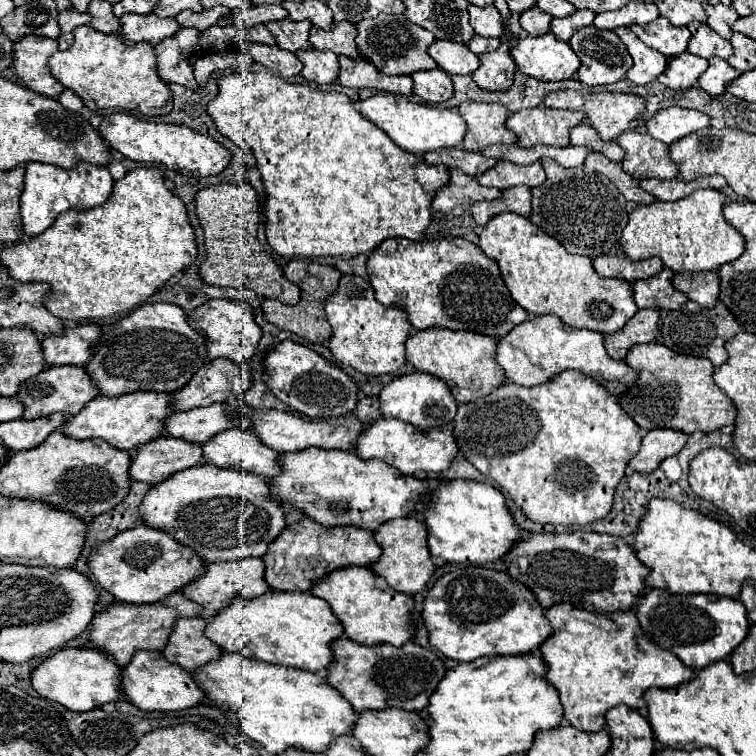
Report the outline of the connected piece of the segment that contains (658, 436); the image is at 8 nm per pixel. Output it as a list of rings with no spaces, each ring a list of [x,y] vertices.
[[[653,429],[643,437],[639,453],[629,461],[629,467],[639,473],[651,473],[659,463],[677,455],[687,443],[687,435],[675,429]]]

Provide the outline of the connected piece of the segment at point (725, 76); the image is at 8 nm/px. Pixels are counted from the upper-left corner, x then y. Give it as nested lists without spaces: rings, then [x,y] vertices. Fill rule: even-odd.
[[[711,57],[707,71],[699,77],[699,87],[705,89],[707,93],[721,95],[725,91],[725,85],[737,77],[739,77],[739,71],[733,69],[725,59]]]

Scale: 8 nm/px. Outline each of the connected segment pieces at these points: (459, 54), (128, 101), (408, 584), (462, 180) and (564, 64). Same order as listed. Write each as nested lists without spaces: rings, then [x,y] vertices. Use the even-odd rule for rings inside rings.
[[[433,41],[429,55],[447,75],[471,75],[479,67],[479,57],[471,53],[465,43]]]
[[[89,25],[73,31],[73,45],[67,51],[57,51],[49,59],[51,75],[75,95],[81,97],[85,107],[97,109],[123,109],[137,111],[145,117],[165,115],[173,109],[171,89],[163,83],[155,71],[157,59],[153,45],[137,43],[125,45],[119,35],[105,35]]]
[[[415,517],[387,521],[385,525],[381,525],[375,531],[375,539],[381,545],[383,555],[373,565],[373,571],[377,571],[377,575],[385,577],[387,583],[401,593],[423,591],[425,585],[429,583],[431,575],[435,573],[435,565],[431,561],[429,547],[427,547],[427,525],[425,525],[425,521],[419,521]]]
[[[451,169],[451,183],[441,187],[433,199],[433,209],[437,211],[451,211],[461,203],[475,203],[475,201],[489,201],[499,199],[503,195],[501,189],[483,187],[475,177],[463,173],[461,169]]]
[[[551,31],[541,37],[519,39],[517,45],[511,49],[511,55],[513,55],[513,61],[521,73],[535,77],[539,81],[571,79],[579,69],[579,57],[573,53],[573,49],[565,41],[557,41],[557,37],[551,35]]]

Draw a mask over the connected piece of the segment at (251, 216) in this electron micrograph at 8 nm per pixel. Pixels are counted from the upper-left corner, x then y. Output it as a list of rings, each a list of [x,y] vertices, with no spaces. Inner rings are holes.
[[[223,183],[211,185],[195,197],[197,217],[205,231],[207,259],[199,273],[205,283],[217,287],[249,287],[263,299],[279,299],[285,305],[297,305],[301,289],[287,281],[281,267],[259,243],[259,197],[251,185]]]

